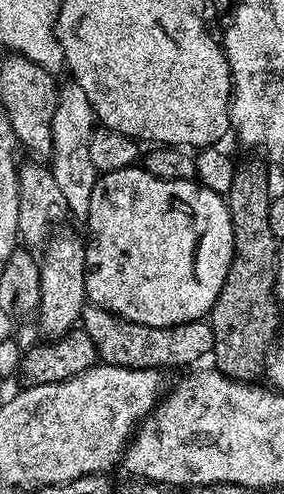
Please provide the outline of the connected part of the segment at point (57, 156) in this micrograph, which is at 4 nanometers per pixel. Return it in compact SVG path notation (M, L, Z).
M73 80L63 81L58 87L56 116L52 116L52 157L48 167L56 185L66 201L67 211L78 220L88 216L88 203L92 200L92 188L96 188L99 173L92 164L92 136L96 129L96 115L84 88Z

